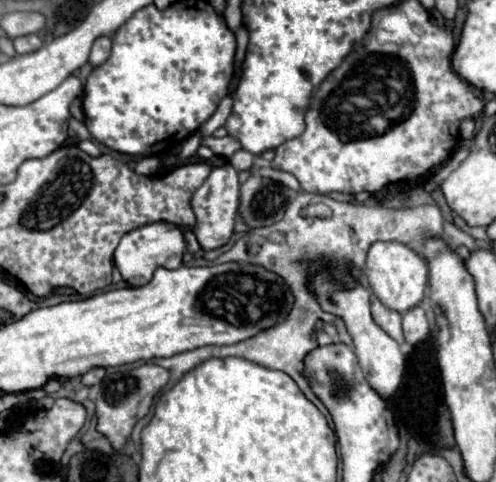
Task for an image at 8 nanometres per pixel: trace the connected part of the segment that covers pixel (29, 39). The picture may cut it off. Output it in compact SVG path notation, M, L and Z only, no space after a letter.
M24 35L20 39L14 39L14 49L18 55L24 55L24 53L32 53L36 49L42 47L42 39L38 35Z

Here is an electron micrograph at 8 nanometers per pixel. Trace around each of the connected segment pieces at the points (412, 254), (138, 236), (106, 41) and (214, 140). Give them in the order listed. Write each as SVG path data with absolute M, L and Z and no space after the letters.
M396 241L372 243L362 271L368 279L370 289L386 307L390 307L398 313L404 313L422 301L426 281L428 281L428 263L416 251L412 251L408 245L396 243Z
M150 223L142 225L130 233L126 233L120 241L120 245L114 251L114 263L120 269L124 281L128 281L134 287L146 285L152 279L152 273L158 267L168 267L168 269L178 269L182 265L182 255L186 251L186 241L184 241L184 231L172 223Z
M102 35L100 39L96 39L96 43L92 45L92 53L90 53L90 65L98 67L100 63L104 63L110 55L110 49L112 49L112 37Z
M226 135L222 139L218 139L218 137L204 137L202 143L208 145L216 155L224 155L224 157L232 157L234 151L240 149L240 141L236 137L232 137L232 135Z

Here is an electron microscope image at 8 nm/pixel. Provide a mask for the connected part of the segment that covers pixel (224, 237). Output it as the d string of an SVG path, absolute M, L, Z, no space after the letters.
M226 163L222 167L214 167L210 177L202 183L202 187L194 193L192 197L192 209L196 213L196 239L204 251L220 249L224 247L230 237L234 235L234 221L238 213L238 203L240 203L240 181L238 181L238 171Z

